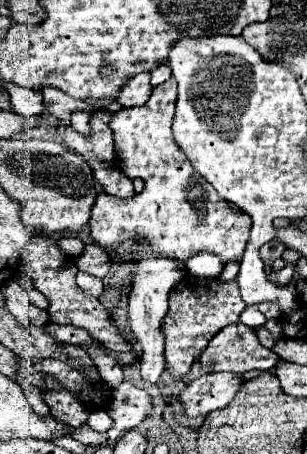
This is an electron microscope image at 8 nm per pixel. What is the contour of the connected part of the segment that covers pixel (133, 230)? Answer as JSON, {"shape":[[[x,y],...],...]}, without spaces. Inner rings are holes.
{"shape":[[[171,77],[163,86],[153,88],[153,94],[147,100],[147,104],[137,106],[137,108],[121,108],[111,118],[111,124],[109,124],[113,130],[113,138],[115,138],[115,154],[117,154],[119,168],[123,168],[125,176],[141,178],[145,182],[143,192],[131,199],[99,194],[97,202],[93,206],[93,212],[91,212],[89,226],[91,226],[93,240],[99,246],[111,250],[111,254],[115,254],[115,260],[119,262],[113,266],[111,286],[99,296],[103,306],[107,306],[111,312],[119,304],[119,290],[123,288],[125,282],[131,282],[131,278],[133,278],[135,248],[139,246],[139,242],[147,242],[147,246],[151,246],[153,250],[159,250],[159,254],[163,254],[165,258],[179,260],[179,262],[185,262],[187,258],[191,258],[193,254],[203,252],[203,250],[213,252],[213,254],[221,256],[225,262],[229,262],[231,258],[243,258],[243,252],[247,246],[247,238],[249,238],[249,230],[251,230],[251,216],[241,210],[231,208],[231,204],[227,204],[217,194],[217,190],[203,176],[199,176],[193,170],[187,156],[183,156],[183,152],[175,144],[171,124],[173,124],[173,116],[175,116],[176,100],[177,82]]]}

